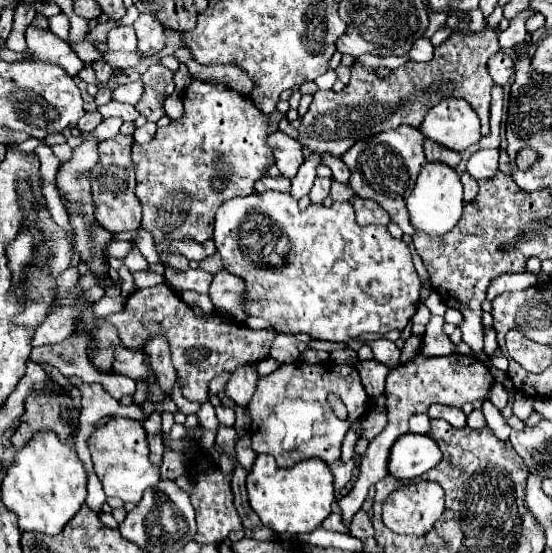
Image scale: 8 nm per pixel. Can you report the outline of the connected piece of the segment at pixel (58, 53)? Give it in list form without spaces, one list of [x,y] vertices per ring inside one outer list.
[[[28,25],[24,35],[26,35],[28,51],[34,57],[38,57],[40,61],[56,63],[56,65],[64,67],[72,77],[78,75],[84,69],[84,63],[80,61],[80,57],[76,55],[76,51],[64,39],[56,37],[54,33]]]

